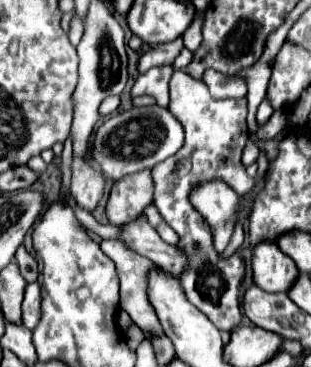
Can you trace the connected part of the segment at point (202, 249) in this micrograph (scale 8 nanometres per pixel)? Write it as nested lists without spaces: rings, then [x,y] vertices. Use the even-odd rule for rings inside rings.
[[[175,71],[169,81],[169,111],[175,115],[177,121],[181,121],[185,129],[185,145],[181,151],[167,161],[155,165],[151,169],[155,193],[153,203],[167,221],[169,227],[179,235],[179,249],[187,253],[187,261],[191,261],[191,269],[187,273],[179,275],[181,287],[187,295],[187,299],[203,311],[217,329],[231,333],[235,327],[239,327],[243,309],[241,309],[241,283],[245,277],[245,261],[239,251],[235,251],[231,257],[221,259],[219,253],[213,249],[213,235],[211,227],[199,213],[195,213],[195,207],[191,205],[187,193],[191,193],[191,185],[195,181],[213,181],[221,179],[227,181],[239,195],[249,191],[253,187],[253,179],[243,171],[241,163],[241,149],[233,149],[233,141],[241,141],[241,134],[247,134],[247,99],[223,99],[215,101],[209,95],[207,85],[201,79],[195,79],[187,75],[185,71]]]

